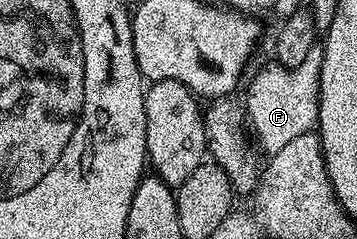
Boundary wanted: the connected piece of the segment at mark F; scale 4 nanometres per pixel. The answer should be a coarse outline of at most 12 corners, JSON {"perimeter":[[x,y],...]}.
{"perimeter":[[322,48],[269,61],[243,98],[260,150],[318,126]]}

